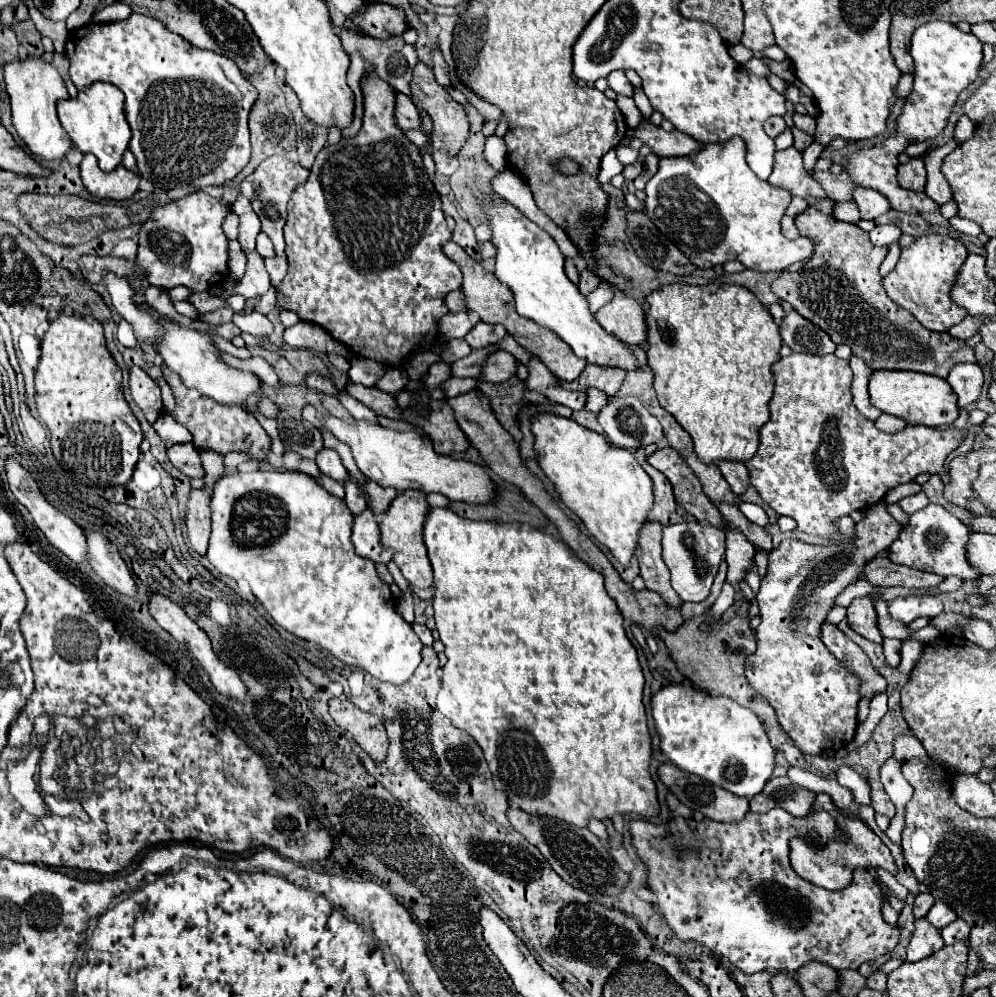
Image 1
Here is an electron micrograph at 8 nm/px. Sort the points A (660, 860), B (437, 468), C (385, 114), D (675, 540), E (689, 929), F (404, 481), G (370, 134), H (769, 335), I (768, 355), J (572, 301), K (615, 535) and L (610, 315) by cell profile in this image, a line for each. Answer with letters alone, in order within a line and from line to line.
A E
B F
C G
D
H I
J
K
L

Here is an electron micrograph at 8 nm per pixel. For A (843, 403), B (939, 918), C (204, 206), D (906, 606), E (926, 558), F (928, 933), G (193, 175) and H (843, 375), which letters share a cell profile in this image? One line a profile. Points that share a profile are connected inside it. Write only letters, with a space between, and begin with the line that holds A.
A H
B
C
D
E
F
G

